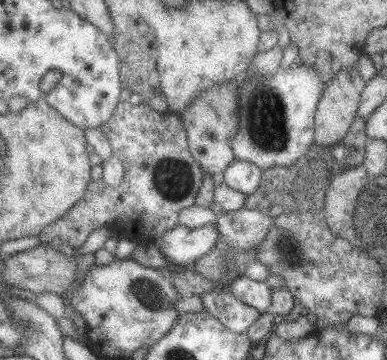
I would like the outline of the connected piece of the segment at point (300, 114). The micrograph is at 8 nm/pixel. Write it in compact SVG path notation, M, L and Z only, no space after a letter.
M298 59L289 68L282 68L279 65L276 72L269 72L267 76L268 78L250 74L250 78L244 80L236 89L236 97L240 103L236 110L238 126L229 140L229 147L233 149L236 159L251 162L263 172L273 167L293 166L315 146L315 115L326 86L316 74L314 67L306 66Z

